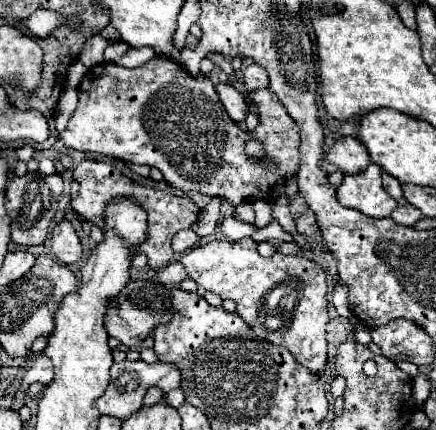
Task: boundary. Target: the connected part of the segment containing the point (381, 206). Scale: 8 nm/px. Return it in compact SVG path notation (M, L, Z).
M375 163L359 175L345 175L343 183L337 187L337 201L343 207L357 209L375 219L391 217L397 207L397 201L385 193L381 185L381 169Z

